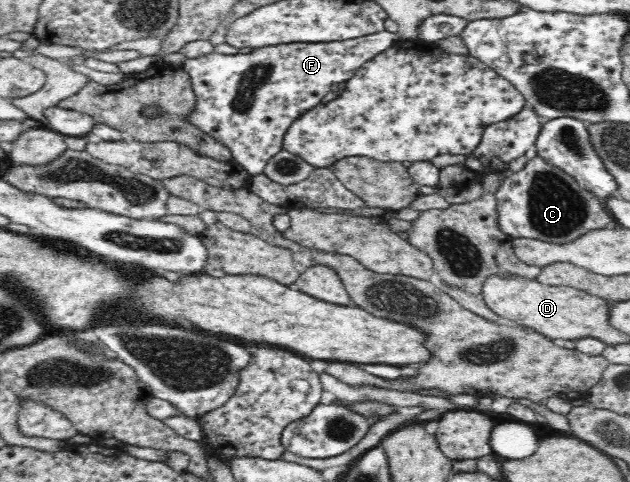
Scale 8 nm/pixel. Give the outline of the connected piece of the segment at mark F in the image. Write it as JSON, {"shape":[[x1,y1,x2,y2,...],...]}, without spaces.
{"shape":[[387,30,380,31,379,33,372,33,371,35,364,35,356,39,346,40,345,42,326,42,326,43,285,43,274,45,273,47,263,47,255,49,251,53,237,53,237,55,227,55,221,53,211,53,208,55,203,55,202,57,195,59,187,59,181,67,185,69,188,77,191,79,192,88,197,96,197,104,195,110,191,113,188,121,197,126,199,130,203,131,205,134,209,134,214,137,217,141,221,142,223,145,227,146,232,153,232,159,235,160,245,171,248,172,252,177,255,175,264,174,264,167,270,159,283,150,283,139,289,126,295,122,301,115,307,113,311,109,317,107,322,101,323,97,331,91,331,86,333,84,340,84,342,82,347,83,355,76,355,71,358,71,365,62,369,59,375,58,375,55,379,55,383,51,392,47,401,38,399,37,399,32,390,32]]}

